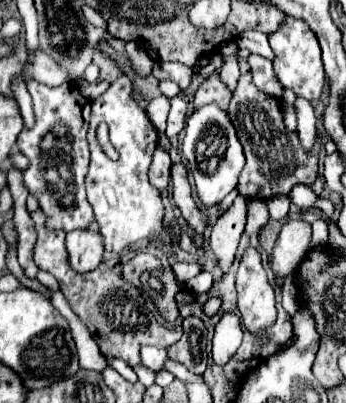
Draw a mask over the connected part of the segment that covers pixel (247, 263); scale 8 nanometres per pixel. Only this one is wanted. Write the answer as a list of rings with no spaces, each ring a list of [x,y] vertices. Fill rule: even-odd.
[[[251,248],[243,254],[237,272],[237,307],[243,325],[251,334],[261,334],[259,328],[273,324],[277,317],[275,304],[274,290],[261,266],[261,256]]]

